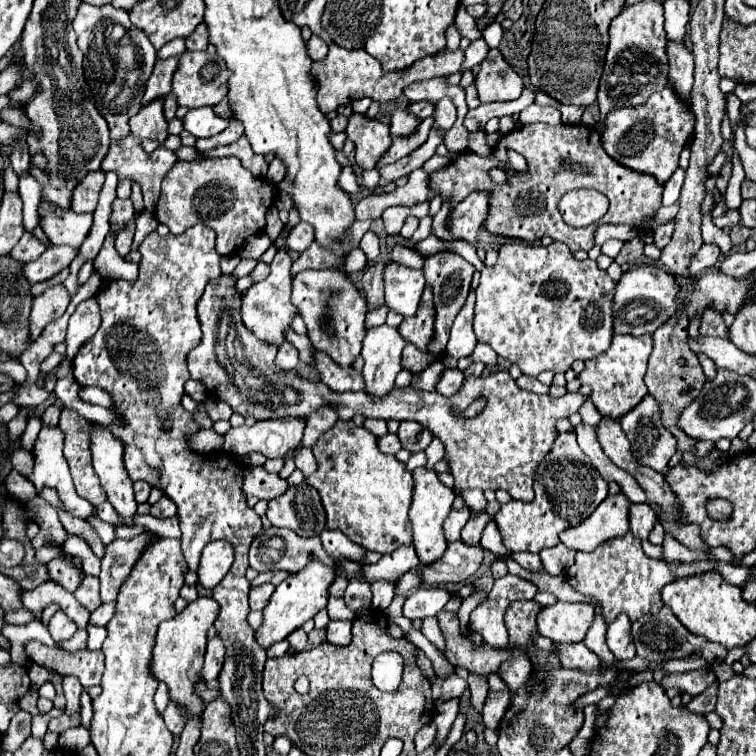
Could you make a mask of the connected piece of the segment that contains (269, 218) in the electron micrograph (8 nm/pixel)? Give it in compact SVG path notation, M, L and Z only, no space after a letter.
M272 205L272 207L268 209L268 215L266 215L266 229L264 229L264 231L266 231L266 235L270 237L270 241L276 241L282 229L284 229L284 223L282 223L280 217L278 217L276 205Z

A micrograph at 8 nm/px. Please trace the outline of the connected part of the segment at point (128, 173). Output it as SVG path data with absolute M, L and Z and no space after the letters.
M128 135L126 139L122 139L122 143L112 143L110 145L110 151L106 155L106 163L102 165L104 171L114 171L118 175L118 179L136 179L142 187L143 201L145 209L154 211L156 209L157 202L161 193L161 183L166 177L170 167L178 161L176 153L166 149L160 145L153 153L146 153L142 147L140 147L140 141L134 139L132 135Z

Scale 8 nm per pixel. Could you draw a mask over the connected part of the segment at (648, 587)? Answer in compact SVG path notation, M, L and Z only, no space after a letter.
M626 533L624 537L608 539L602 545L598 545L592 553L578 553L576 563L566 571L568 583L592 599L598 601L602 609L602 617L608 623L612 623L620 613L626 613L630 621L638 621L640 617L648 613L658 613L662 609L660 591L666 583L672 583L680 579L682 575L698 575L706 571L720 571L724 579L732 585L742 587L748 583L752 575L752 567L746 565L732 565L724 561L694 561L694 563L666 563L660 559L652 559L642 551L640 539L636 539L632 533Z

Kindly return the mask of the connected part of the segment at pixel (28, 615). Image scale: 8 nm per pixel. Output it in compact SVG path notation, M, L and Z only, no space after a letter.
M22 609L22 611L12 611L12 613L6 613L4 615L4 621L8 623L18 623L18 625L24 625L24 623L30 623L34 621L34 613L30 609Z

